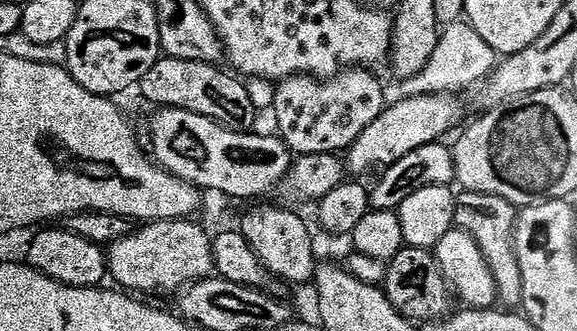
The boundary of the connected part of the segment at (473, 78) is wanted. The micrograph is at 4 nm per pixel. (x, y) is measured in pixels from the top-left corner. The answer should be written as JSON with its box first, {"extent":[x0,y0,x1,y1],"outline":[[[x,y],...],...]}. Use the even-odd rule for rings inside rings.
{"extent":[385,20,497,102],"outline":[[[465,20],[451,25],[444,25],[439,35],[439,43],[429,59],[429,64],[411,79],[400,81],[397,86],[386,87],[385,93],[391,102],[400,102],[406,98],[423,97],[426,94],[453,94],[467,90],[470,86],[478,87],[490,75],[497,65],[497,55],[481,36]]]}

